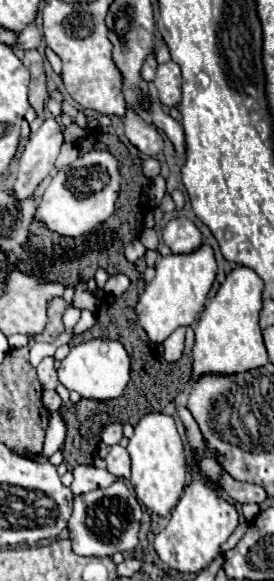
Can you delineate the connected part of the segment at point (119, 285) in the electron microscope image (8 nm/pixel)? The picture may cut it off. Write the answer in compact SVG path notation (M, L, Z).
M118 273L118 275L114 275L114 277L110 277L110 279L106 281L104 291L106 291L106 293L112 293L112 295L122 295L122 293L128 289L128 285L130 285L130 279L128 279L126 275Z

